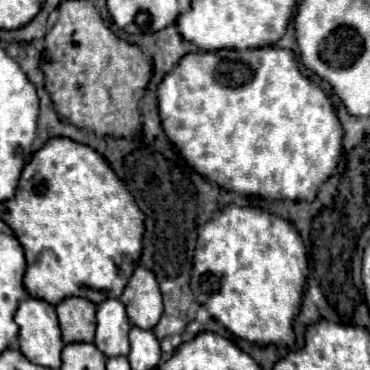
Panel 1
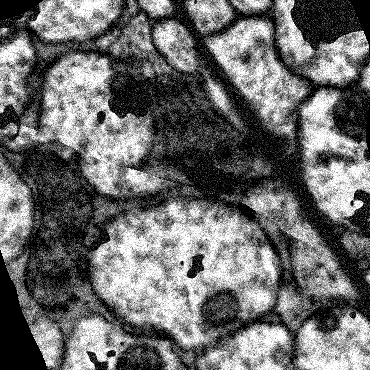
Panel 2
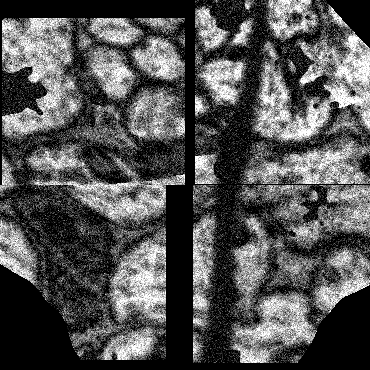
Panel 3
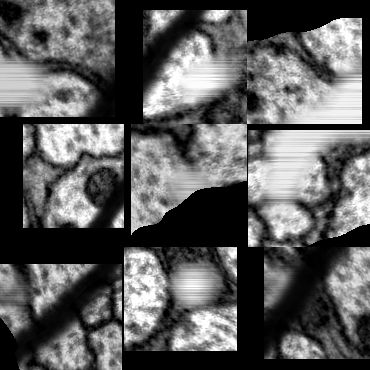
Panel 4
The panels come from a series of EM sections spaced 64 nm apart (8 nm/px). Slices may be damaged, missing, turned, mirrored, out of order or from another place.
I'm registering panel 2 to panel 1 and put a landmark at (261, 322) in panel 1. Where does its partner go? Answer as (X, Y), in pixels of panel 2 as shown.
(61, 76)

